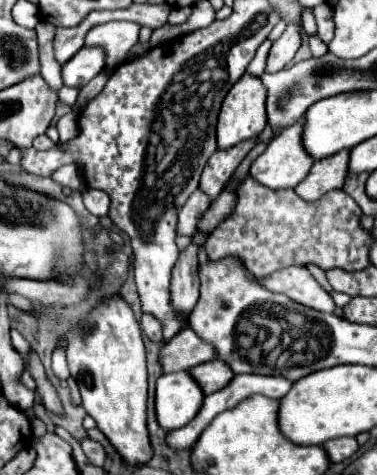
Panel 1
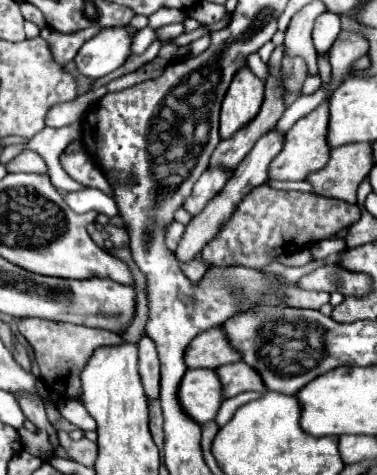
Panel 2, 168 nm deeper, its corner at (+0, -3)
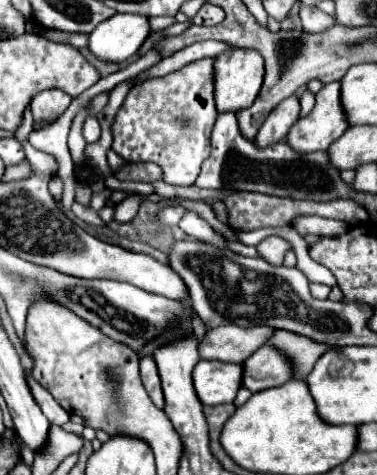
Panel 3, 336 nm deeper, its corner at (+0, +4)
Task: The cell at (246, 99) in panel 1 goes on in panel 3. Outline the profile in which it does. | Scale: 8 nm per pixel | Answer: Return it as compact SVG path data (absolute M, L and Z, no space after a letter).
M226 49L220 53L214 65L214 101L220 113L224 111L240 111L254 103L264 77L264 59L258 51L252 49Z

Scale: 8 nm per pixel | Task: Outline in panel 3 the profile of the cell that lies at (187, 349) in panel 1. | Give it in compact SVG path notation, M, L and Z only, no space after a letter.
M224 325L208 329L200 343L202 359L220 359L228 363L244 363L256 349L260 349L274 335L272 327L238 327Z

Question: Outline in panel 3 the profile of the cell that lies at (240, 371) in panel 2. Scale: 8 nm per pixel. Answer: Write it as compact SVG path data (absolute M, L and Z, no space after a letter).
M272 345L260 347L244 361L244 387L252 393L284 385L290 379L294 379L290 357Z

